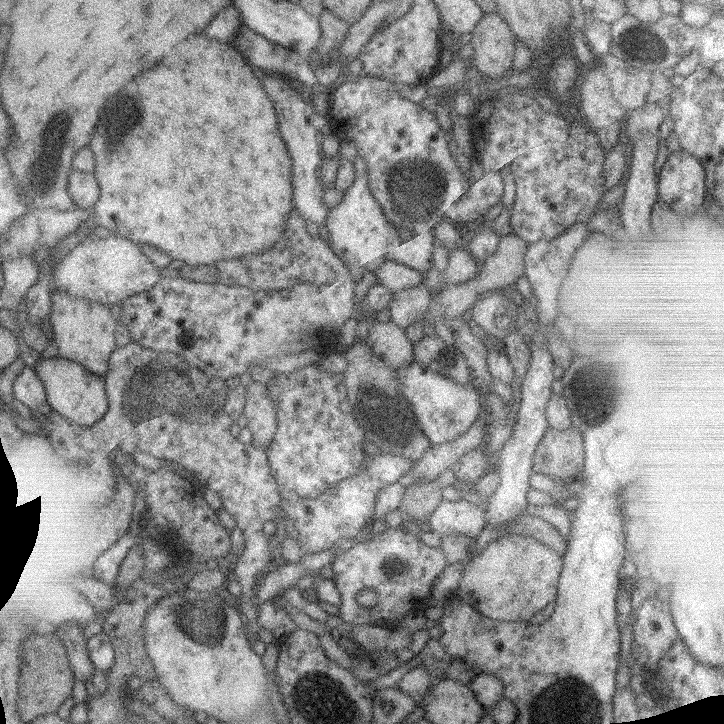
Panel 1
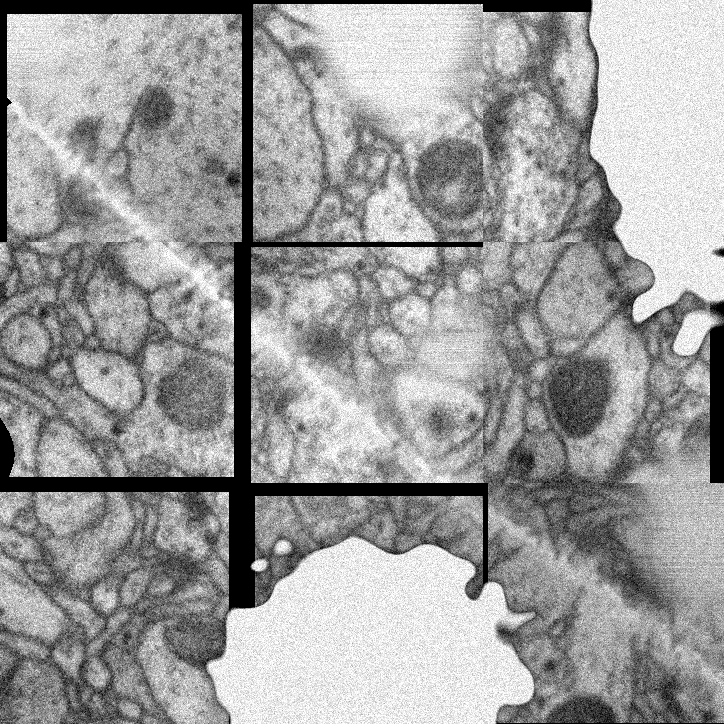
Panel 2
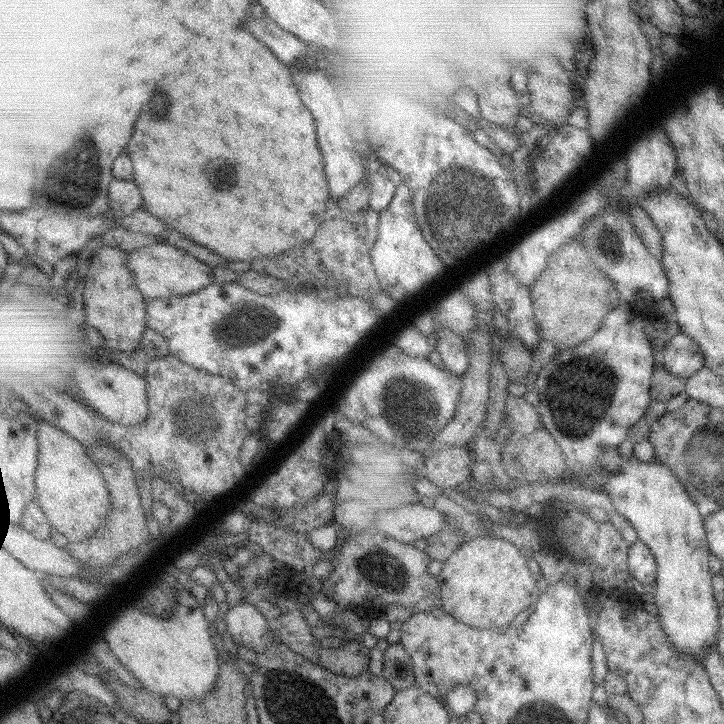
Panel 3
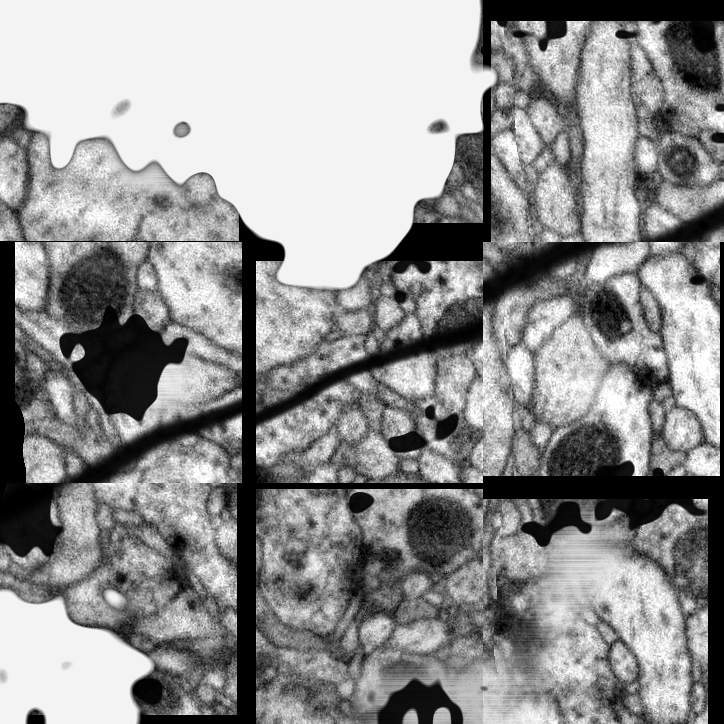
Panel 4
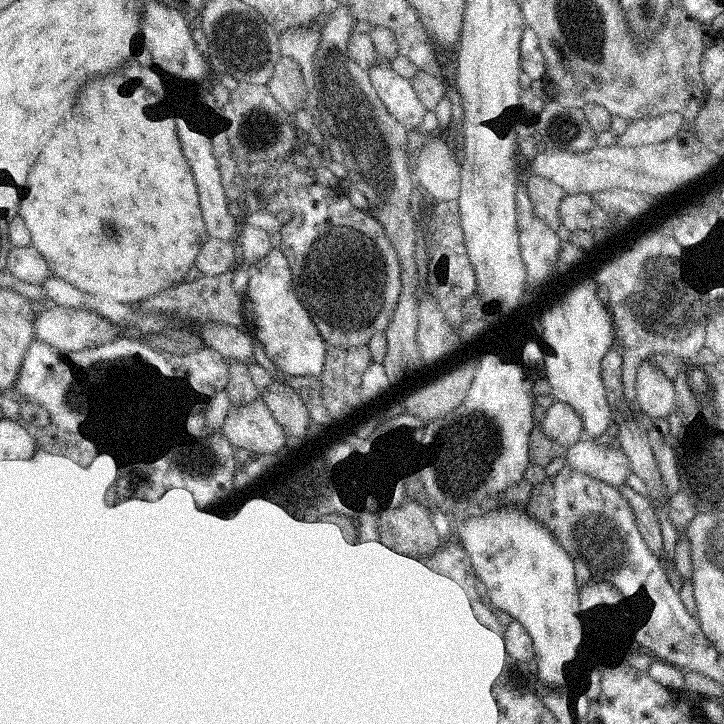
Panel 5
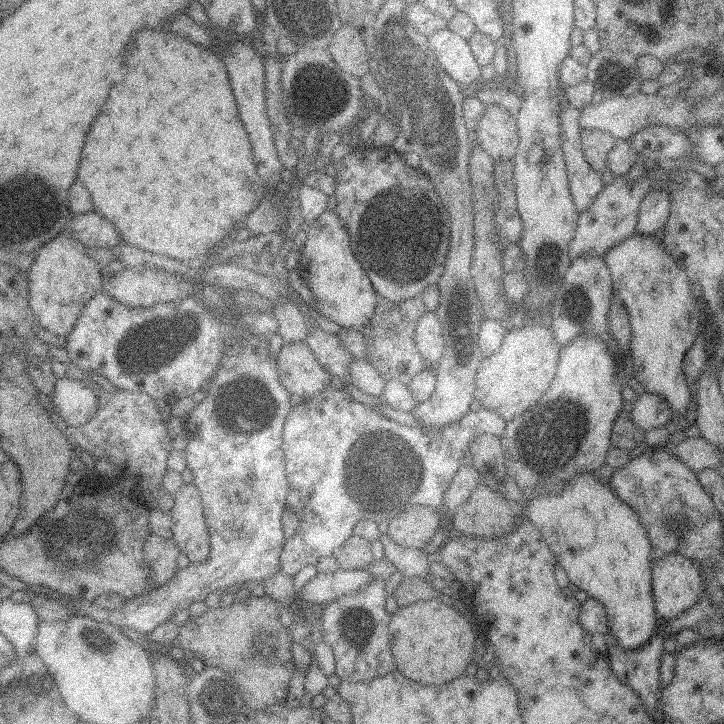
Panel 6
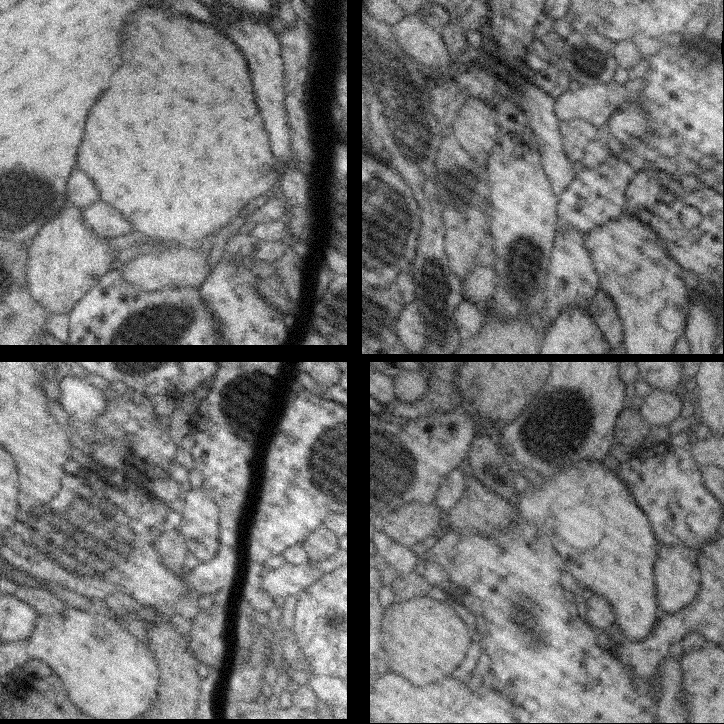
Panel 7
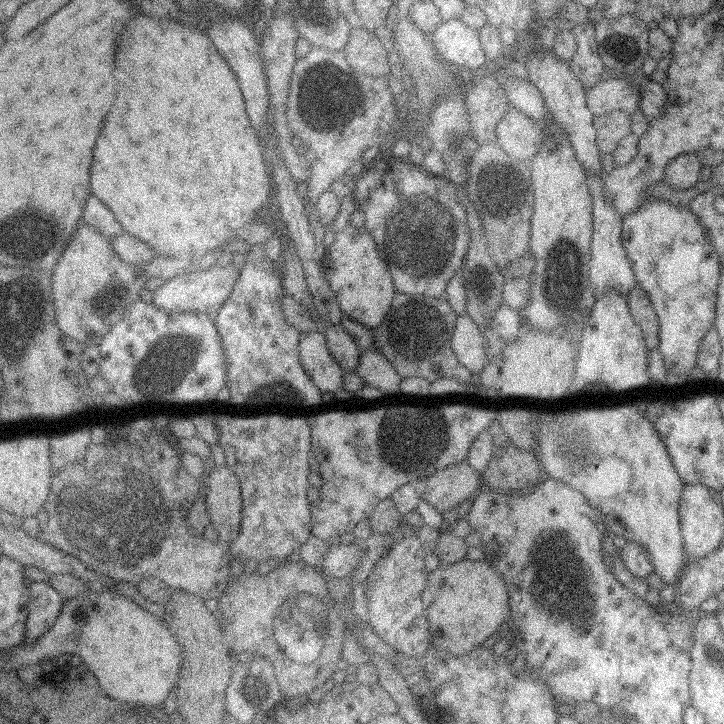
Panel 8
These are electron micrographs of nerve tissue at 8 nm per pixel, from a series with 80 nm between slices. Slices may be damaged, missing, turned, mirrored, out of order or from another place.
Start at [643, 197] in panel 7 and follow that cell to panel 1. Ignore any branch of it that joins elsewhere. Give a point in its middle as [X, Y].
[681, 182]

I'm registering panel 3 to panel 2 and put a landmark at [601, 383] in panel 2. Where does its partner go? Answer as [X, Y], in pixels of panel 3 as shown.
[599, 387]

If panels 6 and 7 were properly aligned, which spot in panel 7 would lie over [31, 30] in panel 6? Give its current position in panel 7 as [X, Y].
[30, 15]

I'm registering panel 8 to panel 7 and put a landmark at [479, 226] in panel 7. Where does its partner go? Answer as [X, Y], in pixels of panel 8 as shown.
[521, 227]

